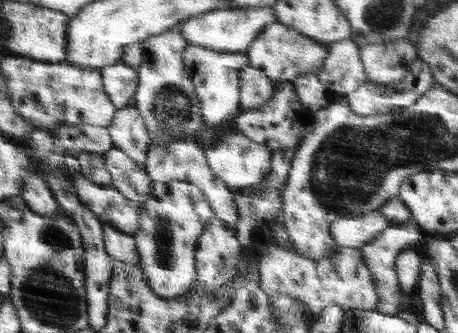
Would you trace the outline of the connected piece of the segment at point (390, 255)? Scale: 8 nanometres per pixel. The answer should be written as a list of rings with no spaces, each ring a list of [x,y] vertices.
[[[413,220],[407,221],[407,223],[399,222],[397,225],[385,229],[385,231],[377,233],[371,241],[359,247],[362,251],[365,263],[369,266],[369,269],[374,275],[376,292],[380,297],[380,301],[378,301],[375,311],[384,314],[397,314],[401,311],[401,301],[398,296],[400,283],[398,282],[398,275],[396,274],[395,260],[403,250],[420,248],[421,243],[424,241],[424,237],[420,230],[421,228]]]

